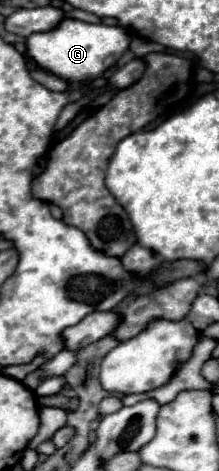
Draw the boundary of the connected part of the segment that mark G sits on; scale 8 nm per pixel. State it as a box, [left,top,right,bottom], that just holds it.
[26,18,130,82]

